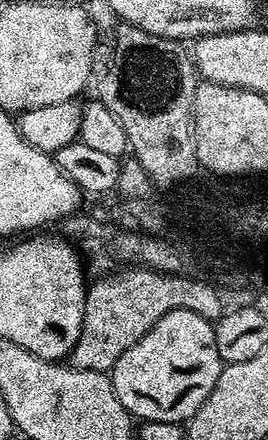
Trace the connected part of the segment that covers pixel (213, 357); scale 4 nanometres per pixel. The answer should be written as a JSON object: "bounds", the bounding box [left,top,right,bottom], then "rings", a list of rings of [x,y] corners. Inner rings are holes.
{"bounds":[111,309,223,423],"rings":[[[176,309],[163,315],[135,347],[119,355],[111,370],[111,380],[119,403],[123,403],[130,417],[185,423],[196,415],[211,395],[223,368],[214,326],[214,322],[195,315],[195,311]]]}

